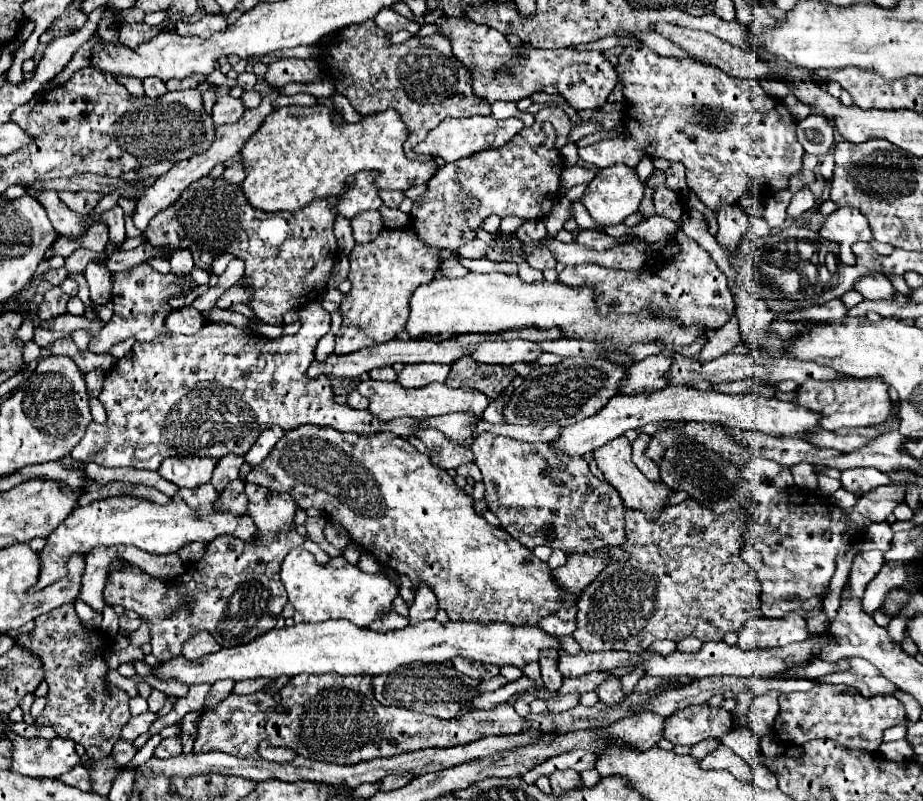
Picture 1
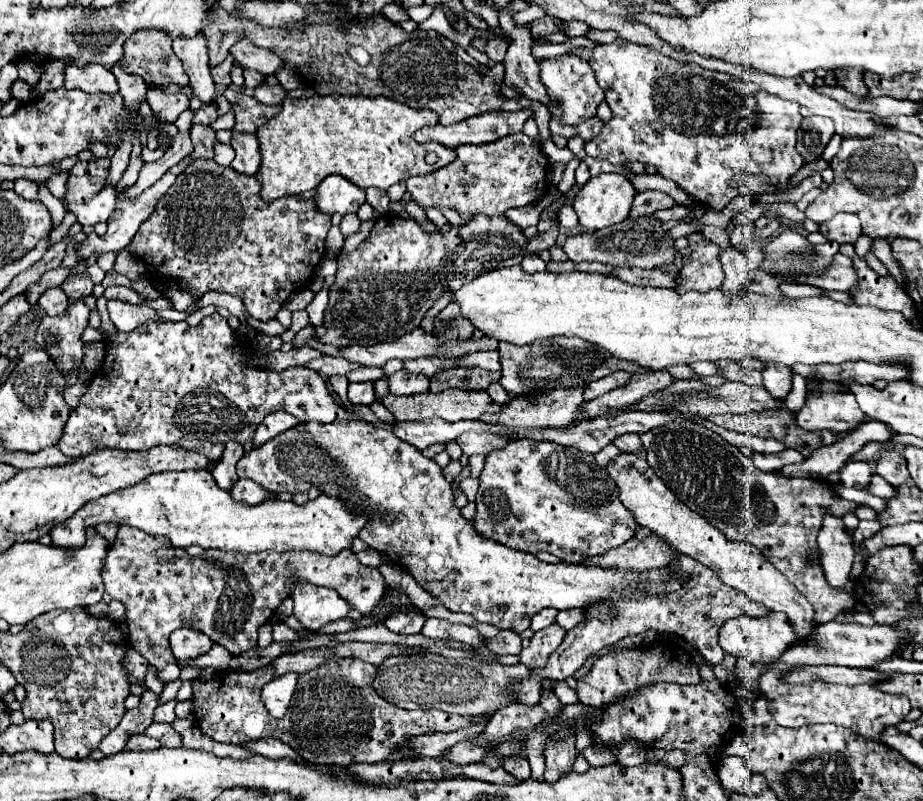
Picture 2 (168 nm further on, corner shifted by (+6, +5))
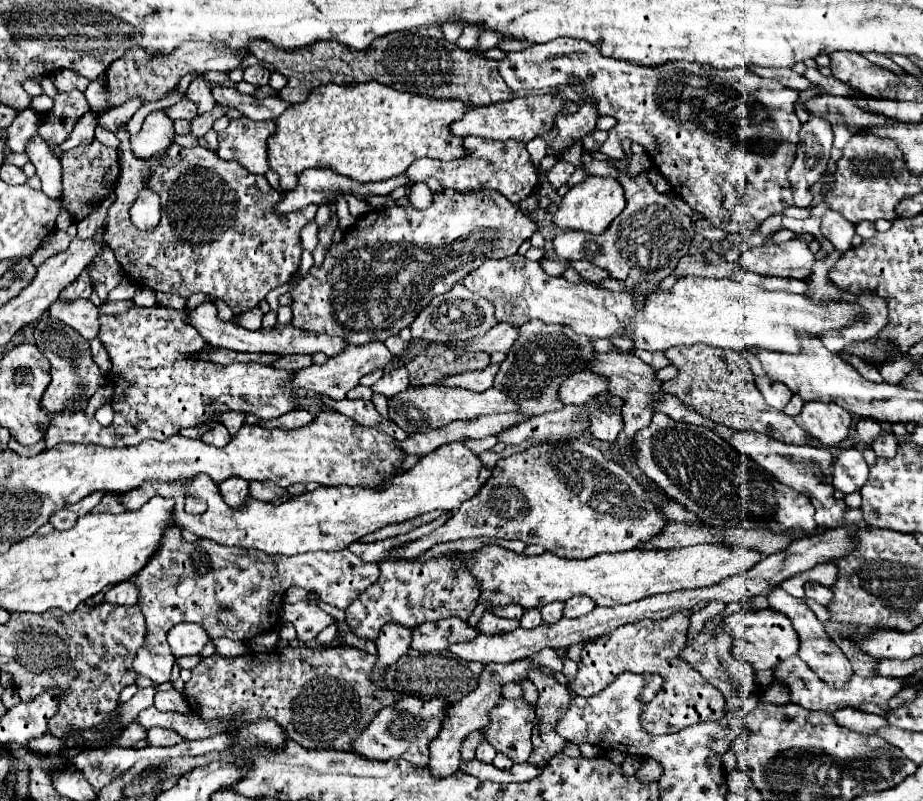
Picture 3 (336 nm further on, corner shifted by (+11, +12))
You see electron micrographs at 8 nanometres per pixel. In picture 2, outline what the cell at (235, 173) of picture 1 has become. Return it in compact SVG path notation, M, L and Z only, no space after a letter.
M233 130L233 138L229 142L235 150L235 160L231 162L231 166L237 172L245 172L245 174L257 174L259 164L261 164L261 150L259 150L259 138L255 134L249 132L235 132Z

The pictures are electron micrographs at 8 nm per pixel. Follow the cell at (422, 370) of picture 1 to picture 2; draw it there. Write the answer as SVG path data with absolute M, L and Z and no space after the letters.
M395 372L389 376L389 390L395 396L413 396L429 388L427 376L409 376L409 372Z

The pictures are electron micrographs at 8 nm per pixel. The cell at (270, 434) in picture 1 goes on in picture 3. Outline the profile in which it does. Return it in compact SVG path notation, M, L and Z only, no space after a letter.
M296 409L296 411L288 411L272 421L260 421L260 425L268 427L268 429L274 429L274 427L280 427L280 429L298 429L302 425L306 425L308 421L312 421L314 417L308 413L308 411L302 411L302 409Z

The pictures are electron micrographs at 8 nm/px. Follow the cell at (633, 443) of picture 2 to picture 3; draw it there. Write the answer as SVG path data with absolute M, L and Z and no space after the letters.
M596 407L592 409L594 413L590 413L590 419L592 419L592 427L588 429L596 439L600 441L606 441L606 443L612 443L618 433L622 431L624 423L622 423L622 417L618 411L598 411Z

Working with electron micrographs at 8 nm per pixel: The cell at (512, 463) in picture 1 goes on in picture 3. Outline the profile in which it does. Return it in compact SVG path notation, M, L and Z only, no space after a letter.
M562 441L562 443L552 443L552 445L534 445L522 453L514 453L506 459L500 459L496 463L496 467L492 469L492 477L488 477L488 481L484 483L484 489L480 489L480 493L476 493L476 497L472 497L472 501L464 501L460 505L460 509L454 513L454 517L438 527L436 531L432 531L430 535L422 537L422 539L416 539L416 541L410 541L408 545L400 547L400 549L394 549L388 553L386 559L414 559L418 557L420 553L428 551L432 545L440 543L440 541L454 541L454 539L464 539L464 537L498 537L498 539L518 539L518 541L524 541L526 545L542 545L546 547L546 551L558 555L558 557L566 557L566 559L588 559L592 555L600 555L600 553L616 553L616 551L630 551L634 549L640 541L648 541L650 537L654 537L656 533L660 533L660 529L666 525L666 519L654 509L654 505L650 503L650 499L644 495L644 489L640 487L640 483L622 467L618 465L616 461L604 457L594 445L590 443L582 443L582 441Z

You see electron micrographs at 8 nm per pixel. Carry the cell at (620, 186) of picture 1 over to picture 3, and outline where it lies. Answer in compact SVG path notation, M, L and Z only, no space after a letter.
M588 175L582 183L572 187L560 207L558 213L554 215L554 223L560 229L578 229L578 231L588 231L588 233L602 233L608 229L608 225L618 217L618 213L624 209L624 191L618 179L614 177L592 177Z

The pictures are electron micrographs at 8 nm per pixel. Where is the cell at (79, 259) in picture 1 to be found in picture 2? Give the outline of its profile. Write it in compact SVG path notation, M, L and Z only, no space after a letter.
M55 268L55 270L49 270L41 276L41 280L35 284L35 288L39 286L41 290L45 288L53 288L53 286L59 286L63 280L65 280L65 272L69 272L67 268Z

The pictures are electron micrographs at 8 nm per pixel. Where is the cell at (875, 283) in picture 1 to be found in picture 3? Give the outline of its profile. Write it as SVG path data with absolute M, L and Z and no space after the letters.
M768 239L760 247L744 249L740 265L766 277L776 275L806 281L812 275L814 253L810 251L808 243L800 239L792 239L780 245Z

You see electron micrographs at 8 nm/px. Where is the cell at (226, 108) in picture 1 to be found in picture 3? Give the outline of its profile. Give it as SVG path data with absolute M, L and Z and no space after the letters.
M182 99L182 101L178 101L176 105L172 105L168 109L170 119L186 119L188 121L188 119L196 117L196 113L198 113L198 107L190 99Z

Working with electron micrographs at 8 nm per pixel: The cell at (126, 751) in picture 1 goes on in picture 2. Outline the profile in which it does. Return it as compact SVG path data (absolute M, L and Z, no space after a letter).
M145 734L133 736L133 738L129 738L129 742L127 742L127 748L129 748L129 750L137 750L137 752L141 752L141 750L157 750L157 748L161 748L161 746L163 746L163 744L161 744L159 740L153 740L153 738L145 736Z

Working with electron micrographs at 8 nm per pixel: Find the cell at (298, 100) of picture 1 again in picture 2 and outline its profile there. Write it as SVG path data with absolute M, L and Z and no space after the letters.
M263 84L263 86L255 88L253 96L259 98L259 102L263 102L263 104L281 104L285 100L285 88L281 84L277 84L277 86Z

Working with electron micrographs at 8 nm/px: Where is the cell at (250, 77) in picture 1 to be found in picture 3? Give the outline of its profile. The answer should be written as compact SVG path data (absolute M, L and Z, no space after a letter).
M252 65L252 67L244 69L244 81L248 81L248 83L266 85L268 77L270 77L270 71L264 69L264 67L260 67L260 65Z

